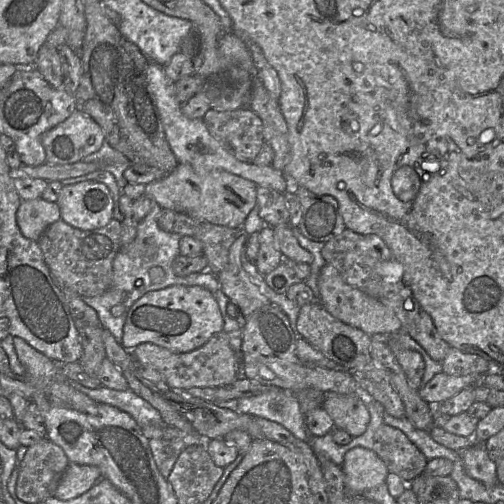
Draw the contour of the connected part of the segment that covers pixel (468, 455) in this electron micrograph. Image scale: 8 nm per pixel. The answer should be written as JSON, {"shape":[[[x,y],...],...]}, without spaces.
{"shape":[[[473,443],[461,451],[461,458],[466,473],[483,483],[492,487],[499,482],[496,472],[496,465],[490,458],[483,444]]]}

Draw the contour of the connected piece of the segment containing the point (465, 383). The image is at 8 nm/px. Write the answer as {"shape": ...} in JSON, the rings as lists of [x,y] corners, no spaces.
{"shape":[[[440,372],[420,387],[419,394],[430,405],[438,406],[463,389],[481,383],[482,377],[479,375],[455,376]]]}

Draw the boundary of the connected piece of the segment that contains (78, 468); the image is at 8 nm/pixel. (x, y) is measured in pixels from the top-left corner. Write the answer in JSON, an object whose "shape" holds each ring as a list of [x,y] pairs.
{"shape":[[[70,463],[59,483],[55,497],[70,500],[87,492],[96,484],[101,470],[92,465]]]}

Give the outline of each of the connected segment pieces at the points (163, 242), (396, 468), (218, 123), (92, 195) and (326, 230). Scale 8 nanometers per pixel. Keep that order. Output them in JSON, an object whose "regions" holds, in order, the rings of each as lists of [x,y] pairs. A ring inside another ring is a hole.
{"regions":[[[[153,201],[153,207],[147,216],[141,220],[137,228],[137,236],[133,243],[121,247],[113,261],[113,277],[110,288],[103,294],[95,297],[83,297],[85,303],[95,309],[104,327],[121,343],[123,328],[131,306],[144,294],[150,291],[161,290],[173,285],[201,286],[213,294],[220,289],[218,275],[209,269],[202,273],[180,277],[173,270],[173,262],[180,256],[181,236],[163,231],[158,225],[158,217],[162,208]],[[153,267],[160,267],[164,271],[164,279],[155,282],[150,277],[150,270]],[[115,305],[123,305],[123,313],[115,317],[111,314],[111,309]]],[[[383,423],[374,434],[374,452],[385,463],[388,471],[405,482],[423,474],[428,459],[398,428]]],[[[250,108],[218,111],[209,109],[204,122],[234,156],[245,163],[253,163],[265,143],[263,123]]],[[[84,181],[63,186],[58,201],[60,219],[82,231],[105,227],[113,218],[113,198],[100,182]]],[[[294,186],[301,203],[301,220],[296,229],[315,242],[328,242],[346,230],[337,200],[319,196],[301,186]]]]}

